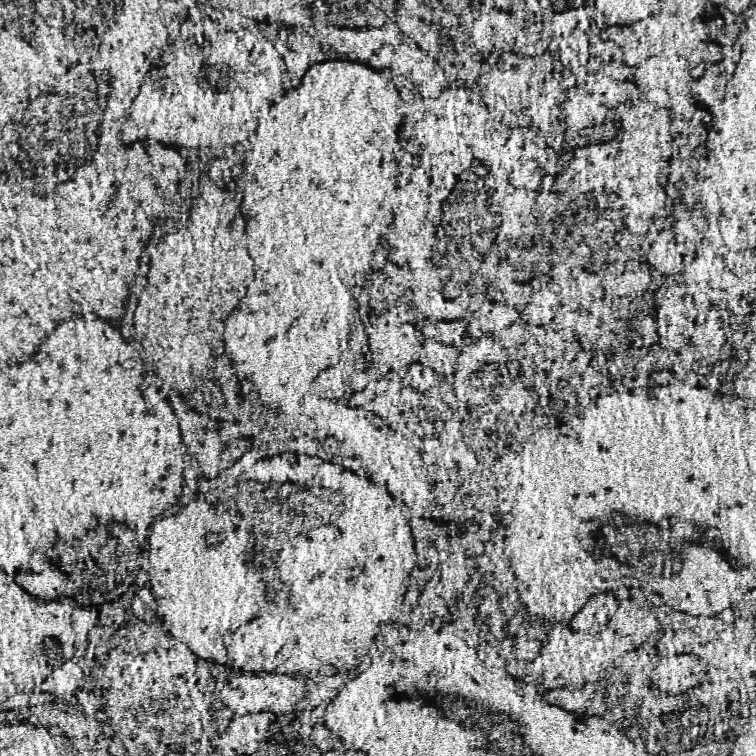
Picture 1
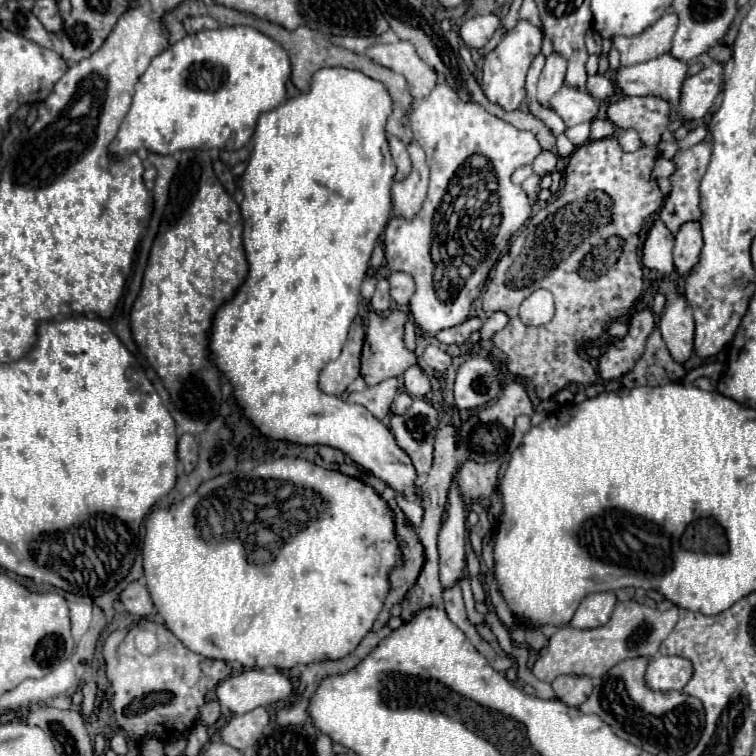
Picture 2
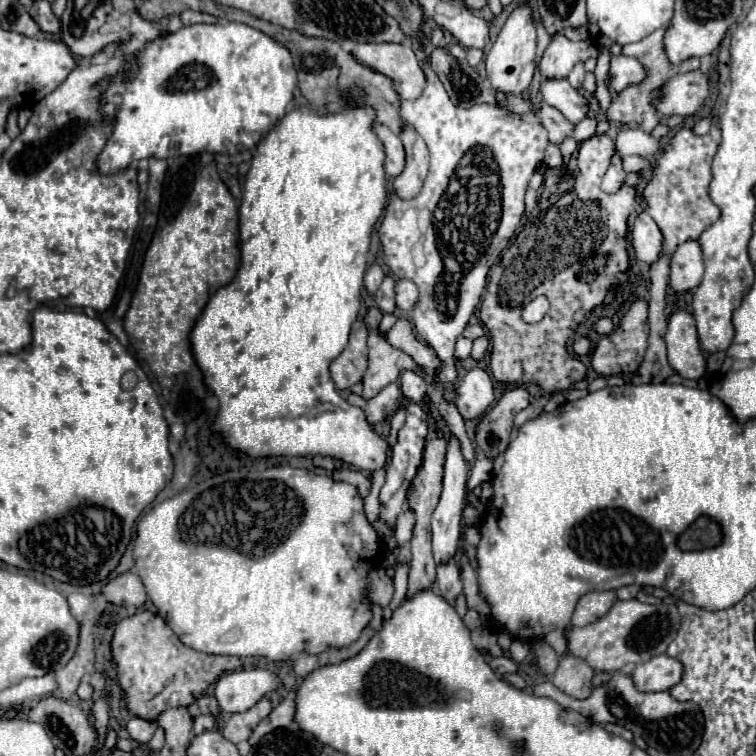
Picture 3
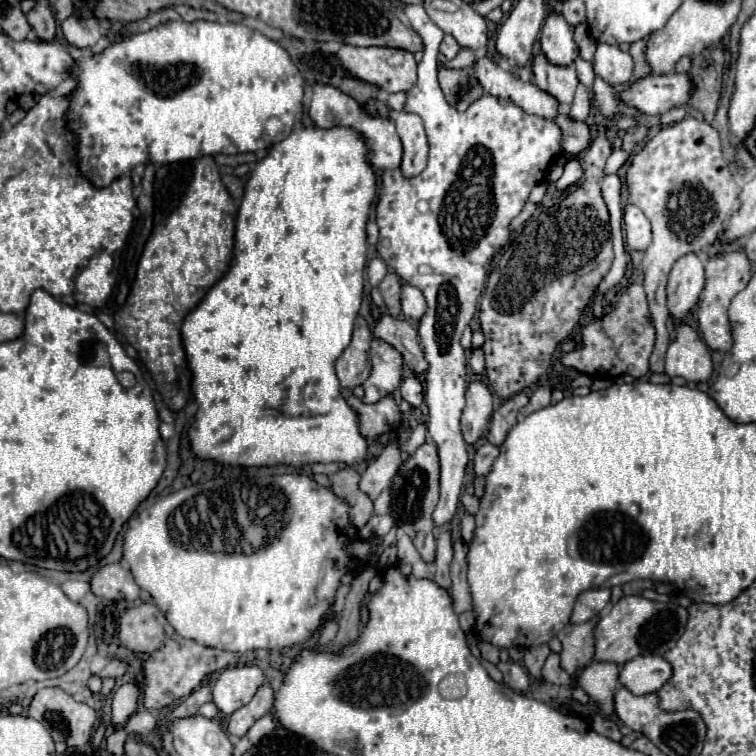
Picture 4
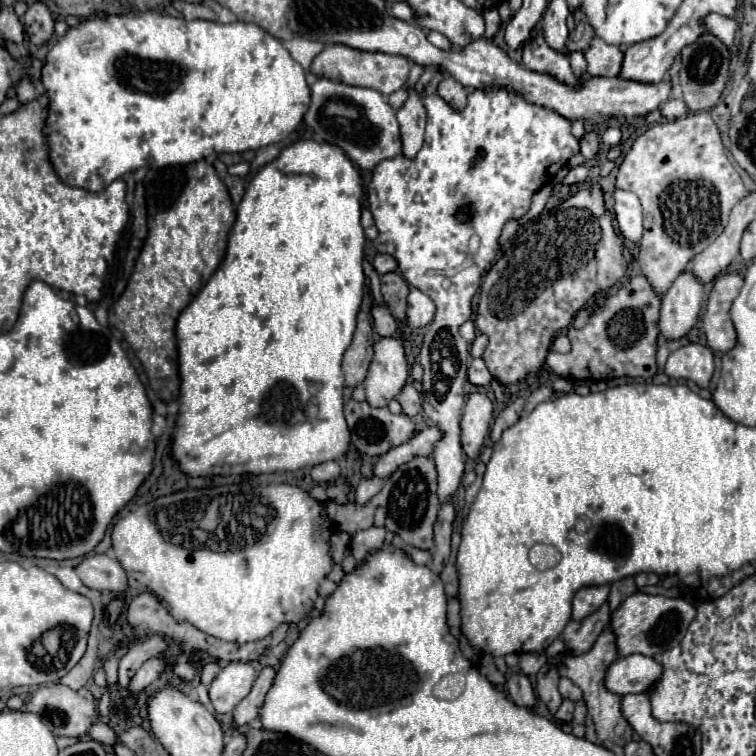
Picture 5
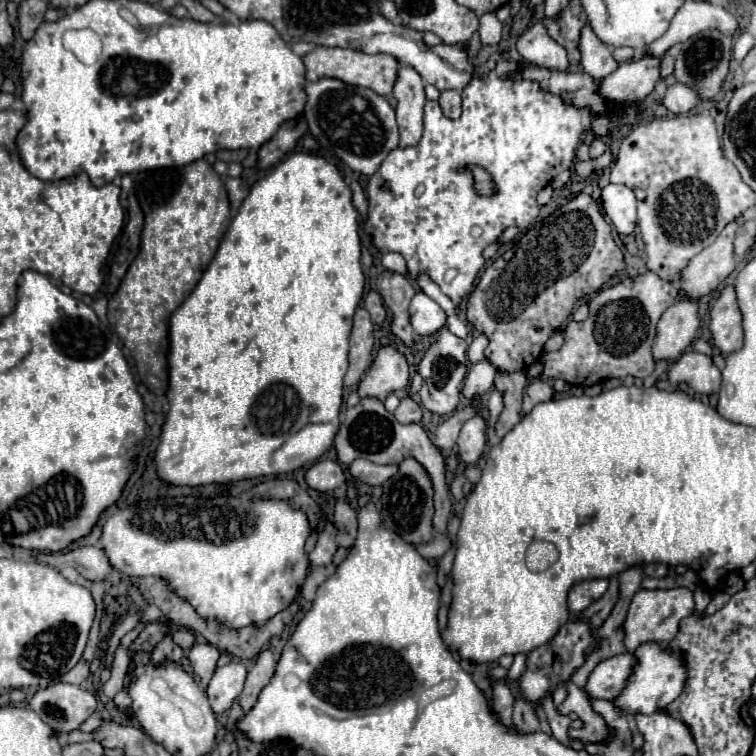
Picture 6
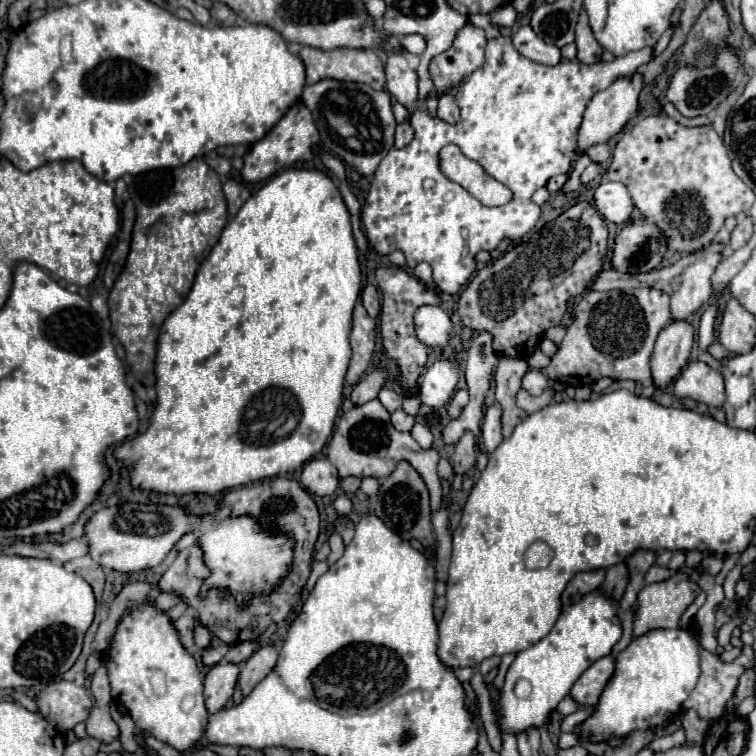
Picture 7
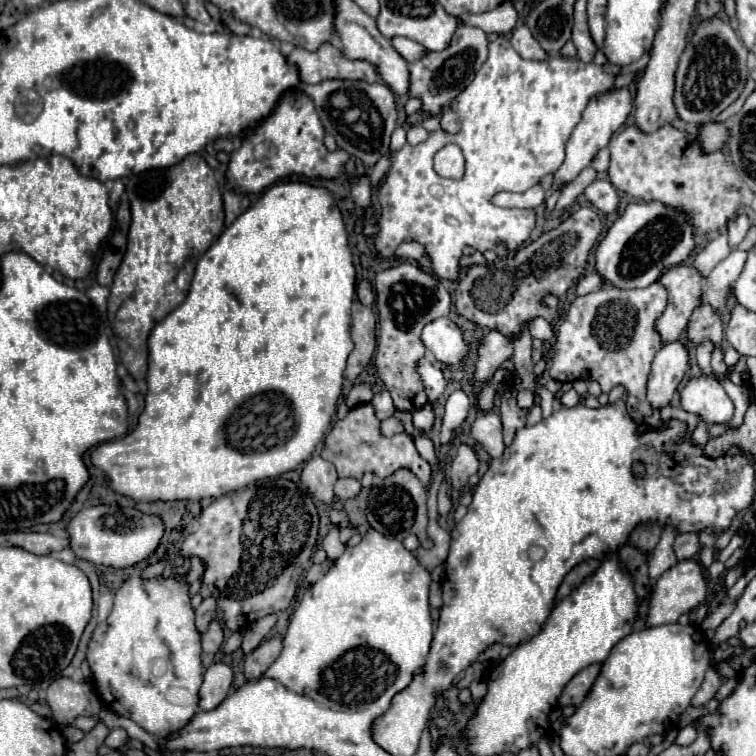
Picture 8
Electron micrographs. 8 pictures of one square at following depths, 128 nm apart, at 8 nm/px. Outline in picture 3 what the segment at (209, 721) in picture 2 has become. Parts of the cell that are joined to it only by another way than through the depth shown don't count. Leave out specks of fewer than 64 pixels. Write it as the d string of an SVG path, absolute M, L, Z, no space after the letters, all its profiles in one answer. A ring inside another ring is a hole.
M200 696L192 706L188 706L188 712L192 718L198 718L198 716L218 716L220 708L218 708L218 702L214 696Z

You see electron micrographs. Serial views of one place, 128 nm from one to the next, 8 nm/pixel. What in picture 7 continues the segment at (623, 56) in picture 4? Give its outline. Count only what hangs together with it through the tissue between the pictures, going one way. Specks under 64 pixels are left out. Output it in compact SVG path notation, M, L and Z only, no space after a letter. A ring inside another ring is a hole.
M582 10L576 26L576 46L578 46L578 60L582 64L598 64L602 60L602 46L596 42L590 24L588 24L588 14Z

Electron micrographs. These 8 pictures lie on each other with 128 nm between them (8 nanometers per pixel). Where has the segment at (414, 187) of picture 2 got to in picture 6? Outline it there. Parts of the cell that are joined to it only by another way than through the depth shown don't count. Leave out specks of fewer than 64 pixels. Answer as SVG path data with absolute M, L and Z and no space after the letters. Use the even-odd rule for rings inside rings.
M400 68L394 96L398 100L396 120L400 128L400 148L416 146L424 132L424 86L422 78L412 68Z

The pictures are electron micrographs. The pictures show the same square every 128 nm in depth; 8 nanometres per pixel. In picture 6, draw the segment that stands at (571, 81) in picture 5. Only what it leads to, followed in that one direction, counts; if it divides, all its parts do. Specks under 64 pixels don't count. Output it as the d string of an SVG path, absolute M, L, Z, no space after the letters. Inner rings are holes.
M536 22L532 24L516 42L516 50L518 54L540 68L548 68L548 70L562 70L566 72L570 62L568 62L568 52L550 38L544 22Z

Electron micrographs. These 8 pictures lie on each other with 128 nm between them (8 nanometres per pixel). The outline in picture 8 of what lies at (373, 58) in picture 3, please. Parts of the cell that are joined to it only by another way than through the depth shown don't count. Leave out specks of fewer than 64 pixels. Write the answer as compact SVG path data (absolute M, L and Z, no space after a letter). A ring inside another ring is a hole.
M324 44L316 52L296 48L288 56L288 62L292 62L300 70L300 80L304 84L316 84L330 78L366 80L370 84L380 80L376 66L364 60L350 60L342 54L340 48L332 44Z

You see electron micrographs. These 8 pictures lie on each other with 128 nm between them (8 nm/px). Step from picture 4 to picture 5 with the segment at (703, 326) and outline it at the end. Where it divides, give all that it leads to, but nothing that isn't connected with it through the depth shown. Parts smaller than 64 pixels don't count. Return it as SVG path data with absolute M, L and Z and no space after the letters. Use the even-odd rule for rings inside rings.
M724 272L714 278L714 286L708 296L706 312L702 316L706 342L714 352L728 352L736 344L736 330L730 320L730 306L740 292L744 278L738 272Z

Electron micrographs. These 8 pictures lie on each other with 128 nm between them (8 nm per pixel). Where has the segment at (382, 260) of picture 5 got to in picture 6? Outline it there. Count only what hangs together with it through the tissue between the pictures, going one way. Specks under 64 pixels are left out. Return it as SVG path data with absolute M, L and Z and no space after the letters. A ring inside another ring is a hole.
M394 252L384 254L384 256L382 256L382 266L384 266L386 270L390 270L390 272L406 274L406 262L404 262L404 258L402 258L400 254L394 254Z

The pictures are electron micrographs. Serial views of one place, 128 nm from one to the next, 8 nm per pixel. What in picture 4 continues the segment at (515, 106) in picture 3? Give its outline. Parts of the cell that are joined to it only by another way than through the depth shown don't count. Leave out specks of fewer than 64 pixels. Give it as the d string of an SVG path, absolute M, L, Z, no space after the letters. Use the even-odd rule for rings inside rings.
M490 58L476 60L476 78L484 88L484 94L512 102L526 114L540 118L554 118L558 114L558 102L550 94L544 94L532 82L524 84L520 78L494 64Z

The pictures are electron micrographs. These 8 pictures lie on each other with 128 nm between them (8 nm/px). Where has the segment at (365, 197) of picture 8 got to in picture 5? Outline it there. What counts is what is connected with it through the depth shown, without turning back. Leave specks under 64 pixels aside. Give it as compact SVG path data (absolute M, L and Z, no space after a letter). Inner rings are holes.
M318 78L310 90L312 102L304 122L316 132L316 140L338 144L362 170L374 170L382 160L402 154L396 112L380 92L372 88L348 86L328 78Z

